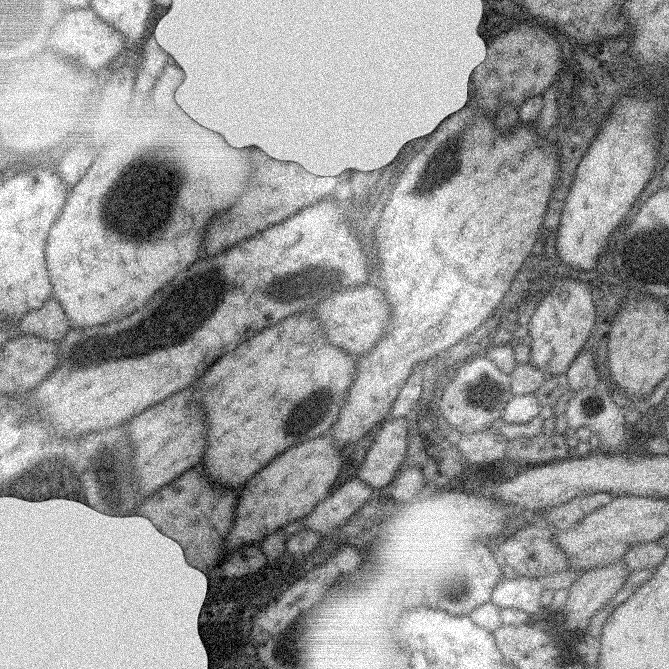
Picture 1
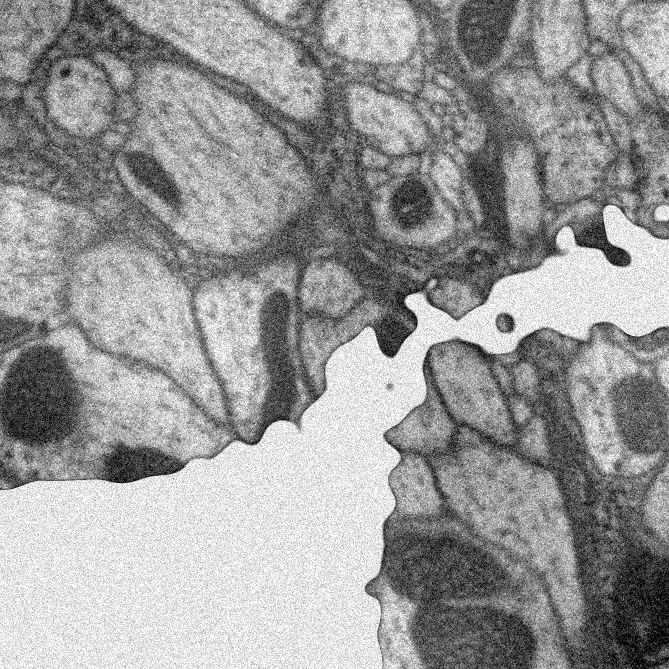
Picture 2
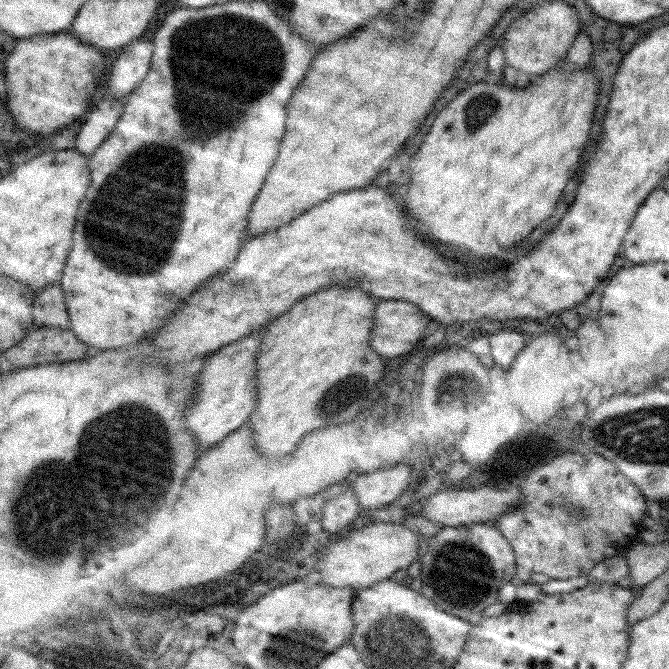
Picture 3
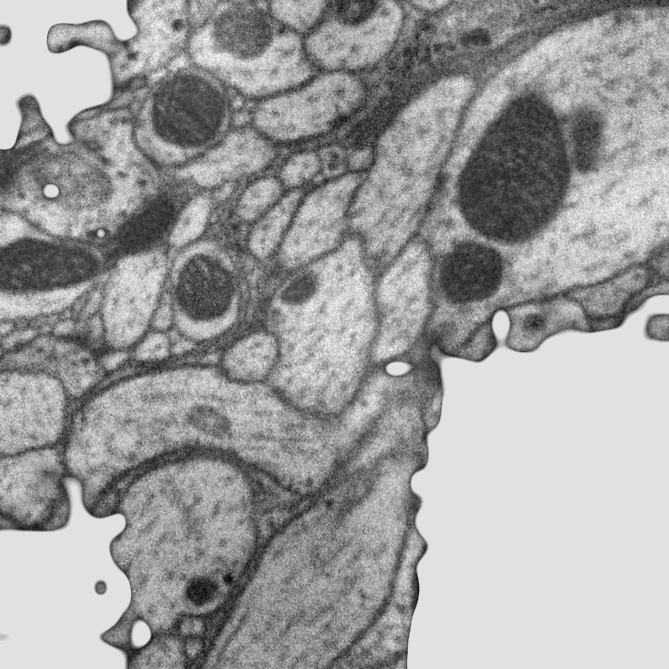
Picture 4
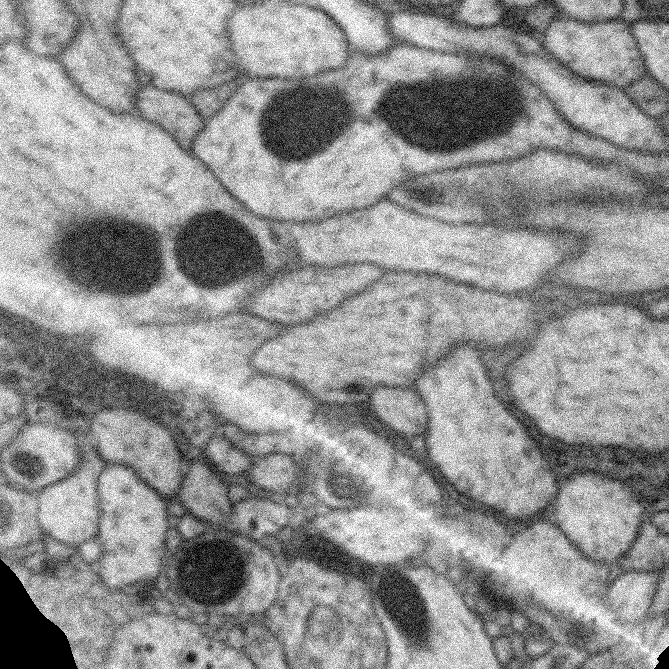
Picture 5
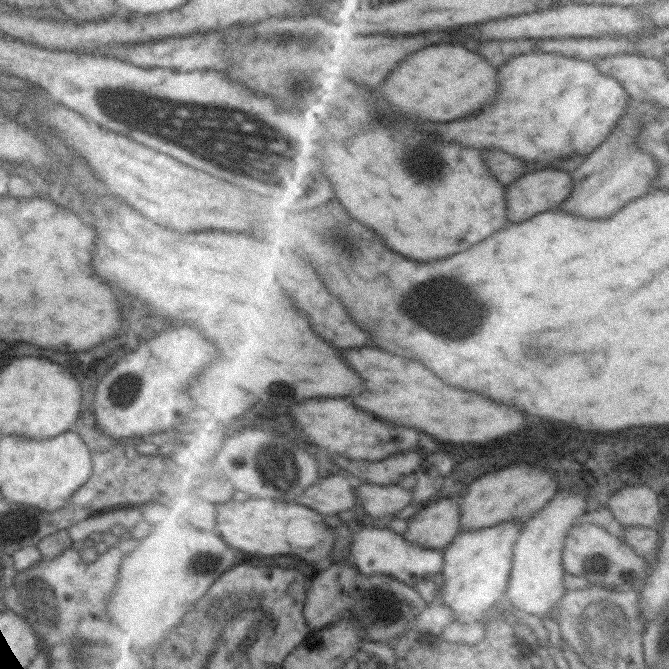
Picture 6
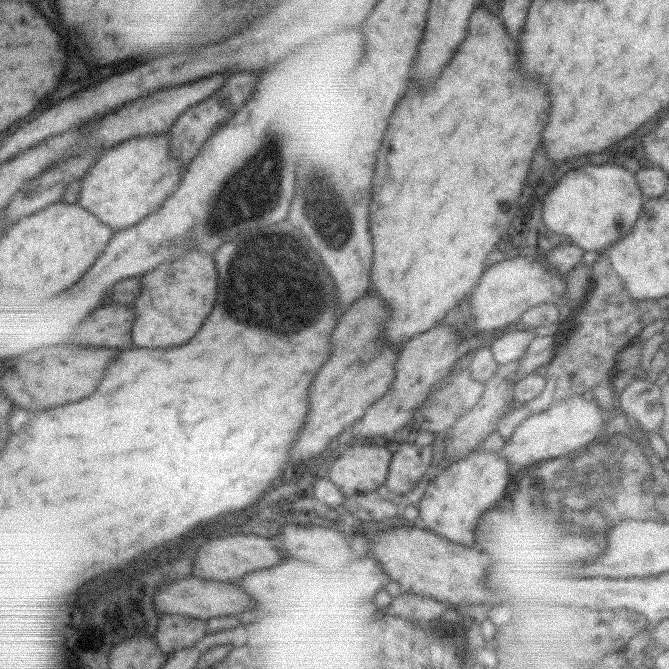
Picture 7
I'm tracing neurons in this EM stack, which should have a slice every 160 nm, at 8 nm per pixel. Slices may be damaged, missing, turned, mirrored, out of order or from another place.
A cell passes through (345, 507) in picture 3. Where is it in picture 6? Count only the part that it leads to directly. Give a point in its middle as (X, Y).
(377, 501)

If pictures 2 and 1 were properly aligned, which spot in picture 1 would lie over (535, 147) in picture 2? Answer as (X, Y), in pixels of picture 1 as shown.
(549, 506)

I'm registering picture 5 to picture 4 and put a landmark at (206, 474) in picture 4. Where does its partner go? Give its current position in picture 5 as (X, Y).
(510, 379)

